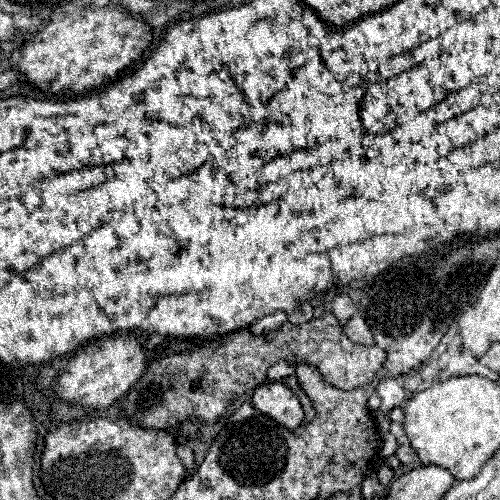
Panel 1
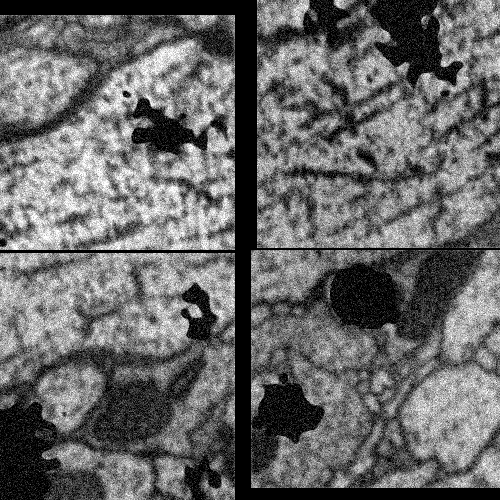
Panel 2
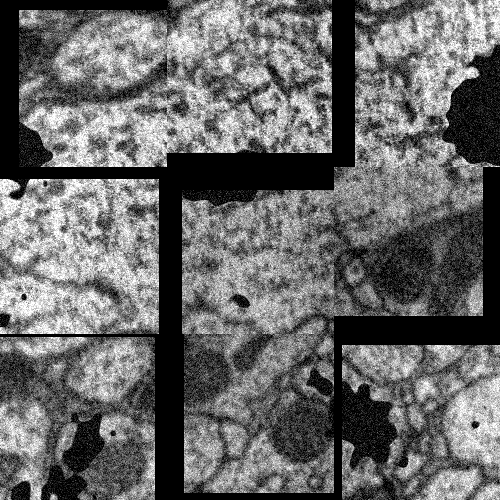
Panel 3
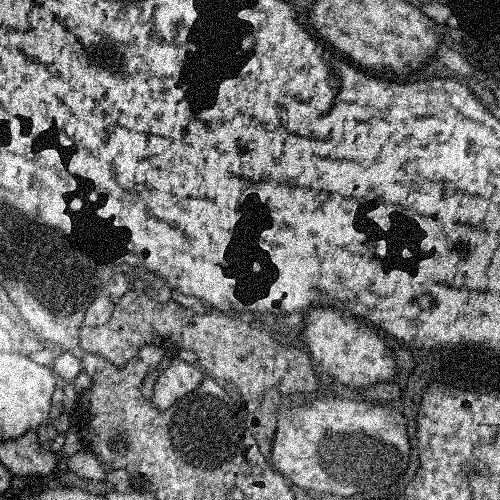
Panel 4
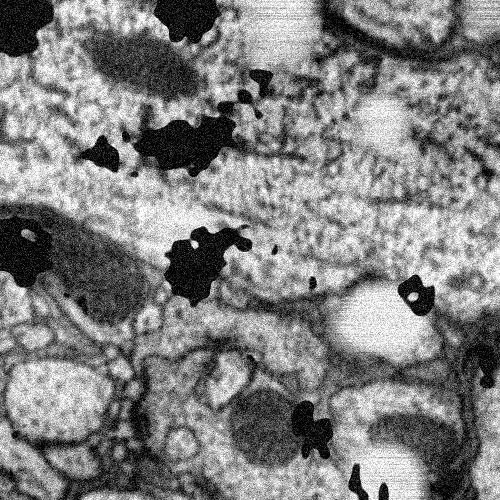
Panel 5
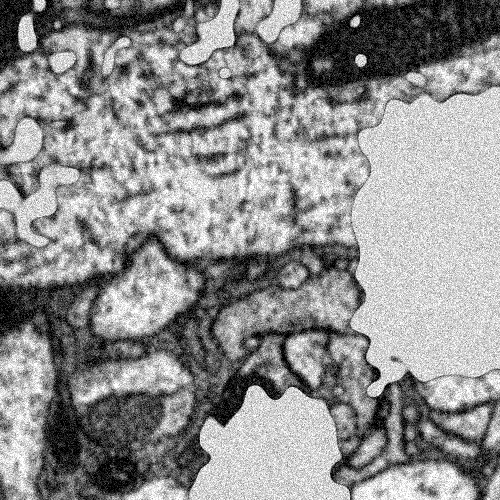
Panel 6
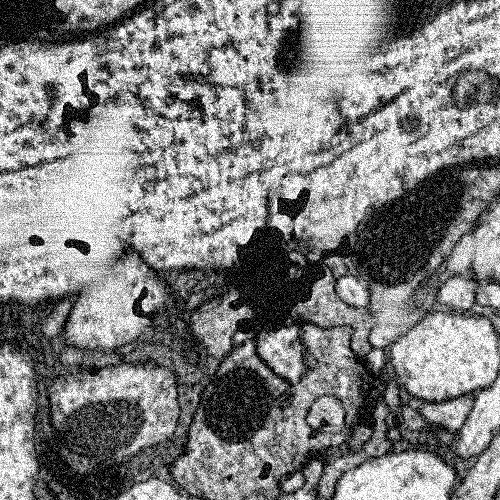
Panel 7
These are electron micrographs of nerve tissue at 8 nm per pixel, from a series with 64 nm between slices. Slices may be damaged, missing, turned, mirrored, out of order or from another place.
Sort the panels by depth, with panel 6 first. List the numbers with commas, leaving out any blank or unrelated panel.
6, 7, 5, 4, 1, 3, 2

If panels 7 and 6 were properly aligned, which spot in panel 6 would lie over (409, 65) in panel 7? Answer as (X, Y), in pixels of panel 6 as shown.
(444, 80)

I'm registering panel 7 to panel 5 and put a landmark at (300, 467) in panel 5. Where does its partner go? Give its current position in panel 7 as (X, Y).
(209, 448)

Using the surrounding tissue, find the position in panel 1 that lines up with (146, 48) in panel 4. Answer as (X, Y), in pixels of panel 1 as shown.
(322, 69)

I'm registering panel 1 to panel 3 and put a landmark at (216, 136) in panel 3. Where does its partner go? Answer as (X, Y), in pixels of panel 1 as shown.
(190, 165)

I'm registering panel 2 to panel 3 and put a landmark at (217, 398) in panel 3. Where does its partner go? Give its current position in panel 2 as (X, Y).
(151, 430)

